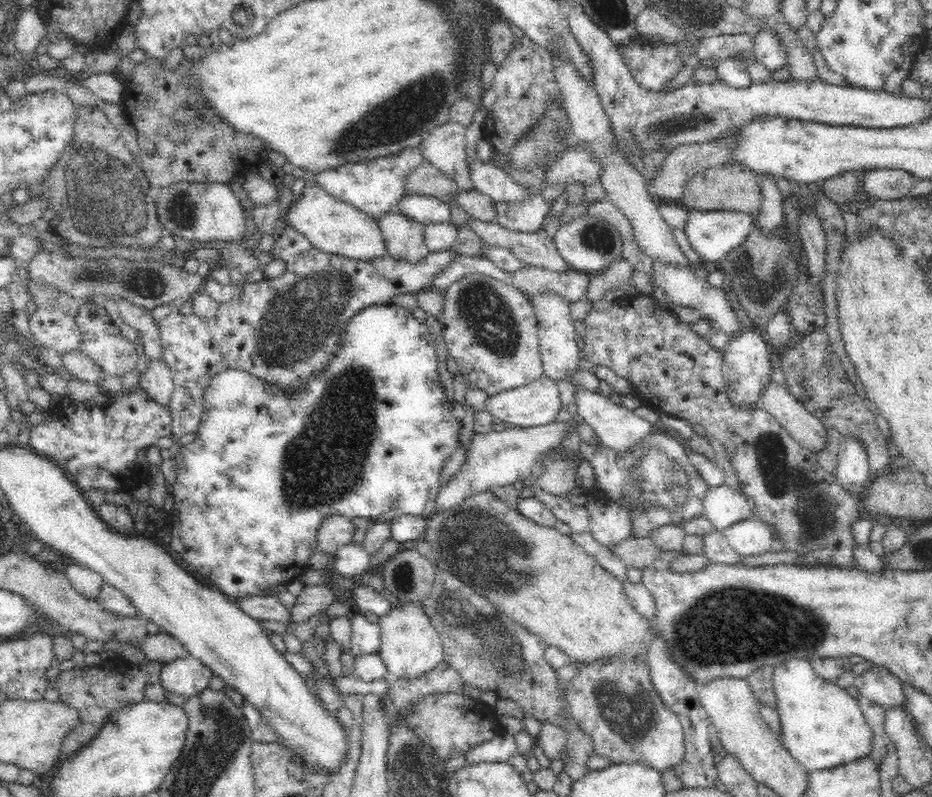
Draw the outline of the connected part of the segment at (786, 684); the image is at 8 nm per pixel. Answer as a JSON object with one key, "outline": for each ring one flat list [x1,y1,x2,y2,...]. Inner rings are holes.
{"outline":[[793,656,775,664,773,683,778,697,777,712,784,733,782,744,807,773,836,769,858,760,874,760,874,730,866,722,858,700,852,697,849,690,837,685,835,680,829,681,818,676,809,658]]}

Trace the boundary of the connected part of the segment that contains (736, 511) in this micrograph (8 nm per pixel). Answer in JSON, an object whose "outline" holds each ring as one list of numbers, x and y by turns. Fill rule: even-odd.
{"outline":[[724,483,709,487,701,505,702,515,711,528,720,532,751,518,751,508,745,496]]}

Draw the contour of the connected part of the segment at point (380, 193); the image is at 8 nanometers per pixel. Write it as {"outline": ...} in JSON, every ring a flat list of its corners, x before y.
{"outline":[[408,148,396,156,376,158,370,162,358,162,358,164,342,165,336,170,326,170,313,175,312,181,334,200,351,204,377,218,392,207,397,208,398,202,404,197,401,185,403,174,412,170,420,161,422,160,419,150]]}

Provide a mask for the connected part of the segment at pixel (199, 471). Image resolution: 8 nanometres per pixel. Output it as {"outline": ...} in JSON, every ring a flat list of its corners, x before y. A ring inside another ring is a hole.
{"outline":[[384,304,380,306,368,306,368,308,362,309,358,314,355,314,348,322,346,322,345,330,342,331,338,346,330,358,320,370,310,374,308,378,304,380,298,380,296,384,291,387,280,388,280,385,272,386,272,384,265,384,262,378,249,374,241,369,230,368,224,369,216,376,212,376,209,379,208,386,205,386,204,390,204,412,202,418,197,422,196,428,193,430,194,440,192,442,182,445,180,452,175,456,178,472,176,481,173,484,172,496,173,496,173,507,170,510,168,516,168,523,171,527,171,542,167,545,169,554,172,554,172,558,178,558,182,562,182,566,186,566,189,576,192,576,198,580,198,582,210,582,210,584,216,584,216,588,225,594,231,600,246,600,246,598,254,598,254,596,276,596,279,597,281,594,280,588,284,588,285,585,290,584,293,580,300,578,308,568,308,558,316,552,318,549,318,532,322,522,325,518,331,515,344,515,350,518,368,518,371,521,387,521,400,516,401,514,408,513,418,515,427,518,429,515,434,514,437,510,436,500,439,494,439,479,443,467,446,464,446,460,456,452,458,448,459,436,461,424,457,421,450,412,451,403,448,400,442,387,442,382,439,378,438,372,438,354,436,353,437,348,435,347,437,340,433,337,428,327,424,323,418,320,412,313,411,309,405,309,401,306,394,304]]}

